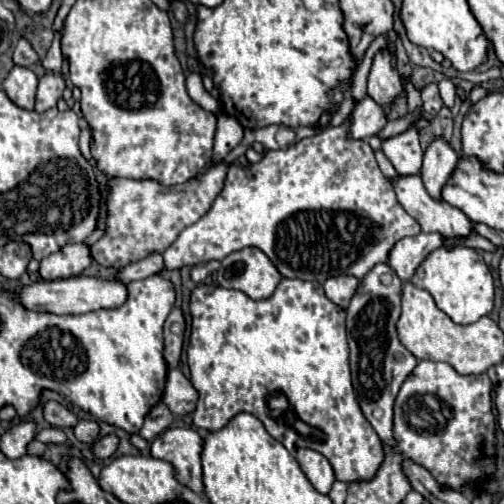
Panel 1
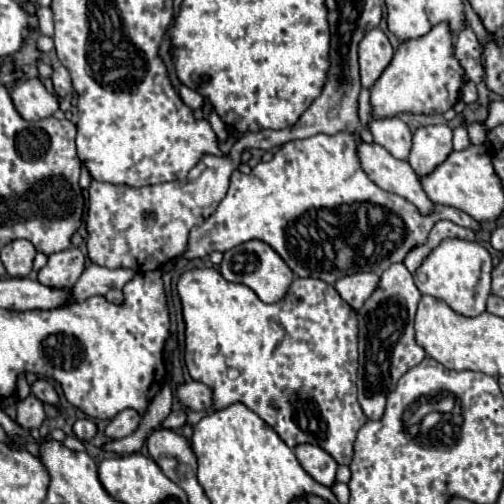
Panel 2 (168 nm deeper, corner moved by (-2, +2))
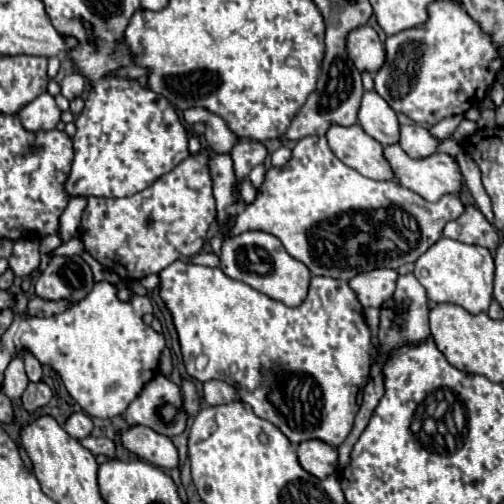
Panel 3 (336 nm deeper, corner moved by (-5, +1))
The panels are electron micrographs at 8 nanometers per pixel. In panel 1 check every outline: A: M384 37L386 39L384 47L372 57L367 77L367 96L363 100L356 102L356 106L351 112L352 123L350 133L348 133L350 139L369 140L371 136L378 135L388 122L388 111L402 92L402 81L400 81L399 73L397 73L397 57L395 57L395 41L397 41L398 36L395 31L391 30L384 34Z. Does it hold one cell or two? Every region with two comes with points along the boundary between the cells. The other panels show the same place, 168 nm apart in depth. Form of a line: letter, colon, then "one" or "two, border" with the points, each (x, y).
A: two, border (367, 96), (371, 96), (388, 110)

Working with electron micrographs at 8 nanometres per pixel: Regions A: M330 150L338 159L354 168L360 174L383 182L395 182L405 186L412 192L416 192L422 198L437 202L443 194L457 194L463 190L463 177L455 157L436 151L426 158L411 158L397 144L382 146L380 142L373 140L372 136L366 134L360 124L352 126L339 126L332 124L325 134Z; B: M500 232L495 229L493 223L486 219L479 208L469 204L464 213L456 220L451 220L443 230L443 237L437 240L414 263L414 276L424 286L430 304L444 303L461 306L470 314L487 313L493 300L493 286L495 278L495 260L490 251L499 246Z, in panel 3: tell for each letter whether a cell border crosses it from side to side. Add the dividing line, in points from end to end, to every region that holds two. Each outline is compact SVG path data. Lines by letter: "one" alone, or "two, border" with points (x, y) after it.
A: two, border (383, 146), (383, 157), (390, 165), (398, 182)
B: two, border (443, 237), (451, 237), (464, 243), (481, 245), (489, 251)

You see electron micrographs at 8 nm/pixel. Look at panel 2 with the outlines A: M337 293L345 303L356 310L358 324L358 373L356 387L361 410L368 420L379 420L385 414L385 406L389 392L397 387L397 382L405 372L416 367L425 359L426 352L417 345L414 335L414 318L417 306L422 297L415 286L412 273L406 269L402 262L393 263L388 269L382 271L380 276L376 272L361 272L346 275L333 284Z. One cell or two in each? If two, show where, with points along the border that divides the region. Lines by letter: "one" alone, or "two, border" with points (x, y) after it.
A: two, border (380, 276), (377, 286), (360, 307), (355, 309)

